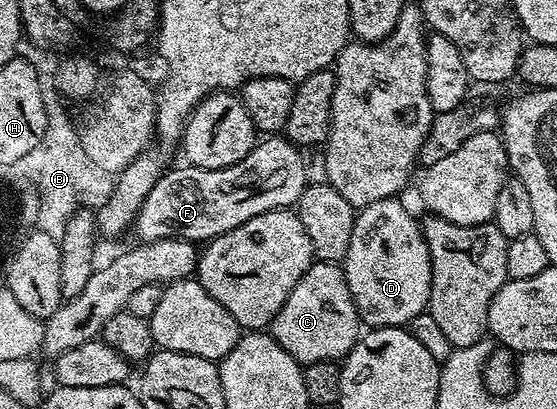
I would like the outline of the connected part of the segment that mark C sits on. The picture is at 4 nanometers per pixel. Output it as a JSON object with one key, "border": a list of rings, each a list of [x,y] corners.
{"border":[[[313,261],[302,280],[294,284],[286,304],[270,327],[272,339],[301,364],[336,362],[347,358],[362,334],[360,313],[352,299],[343,269],[334,262]]]}

